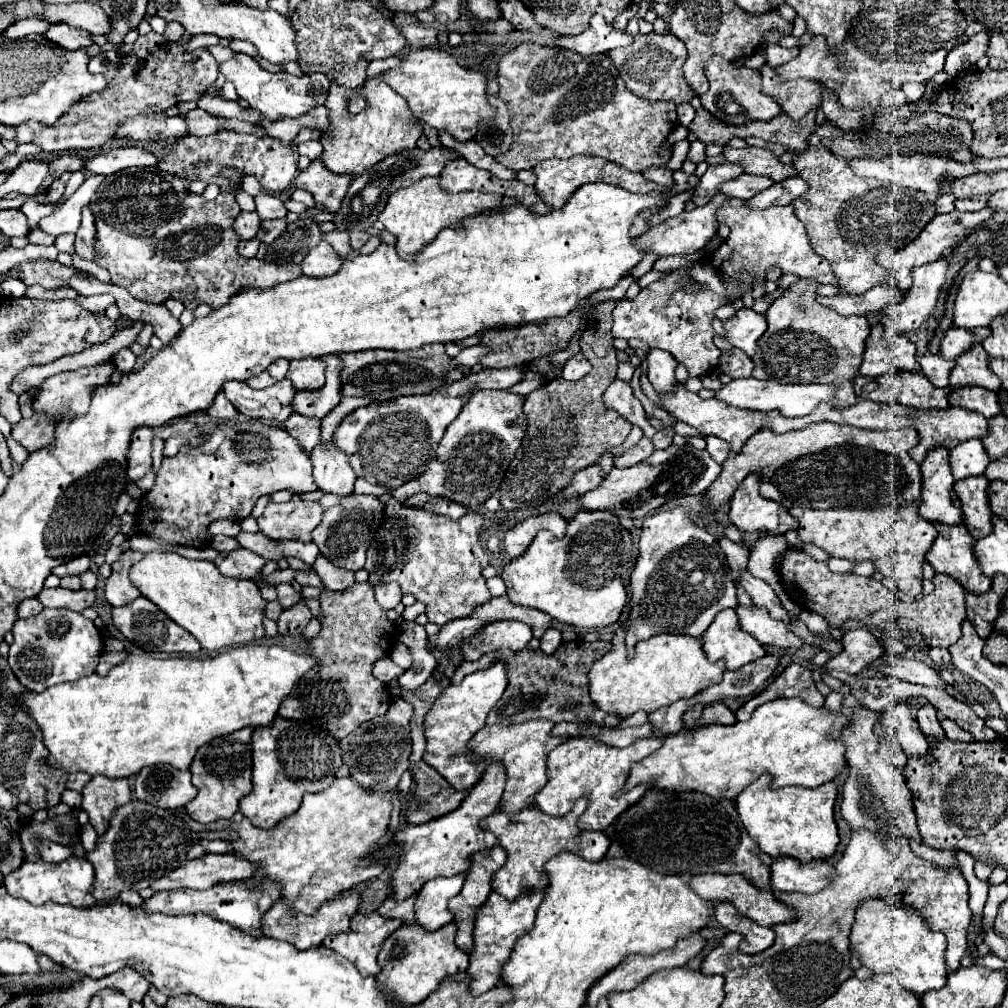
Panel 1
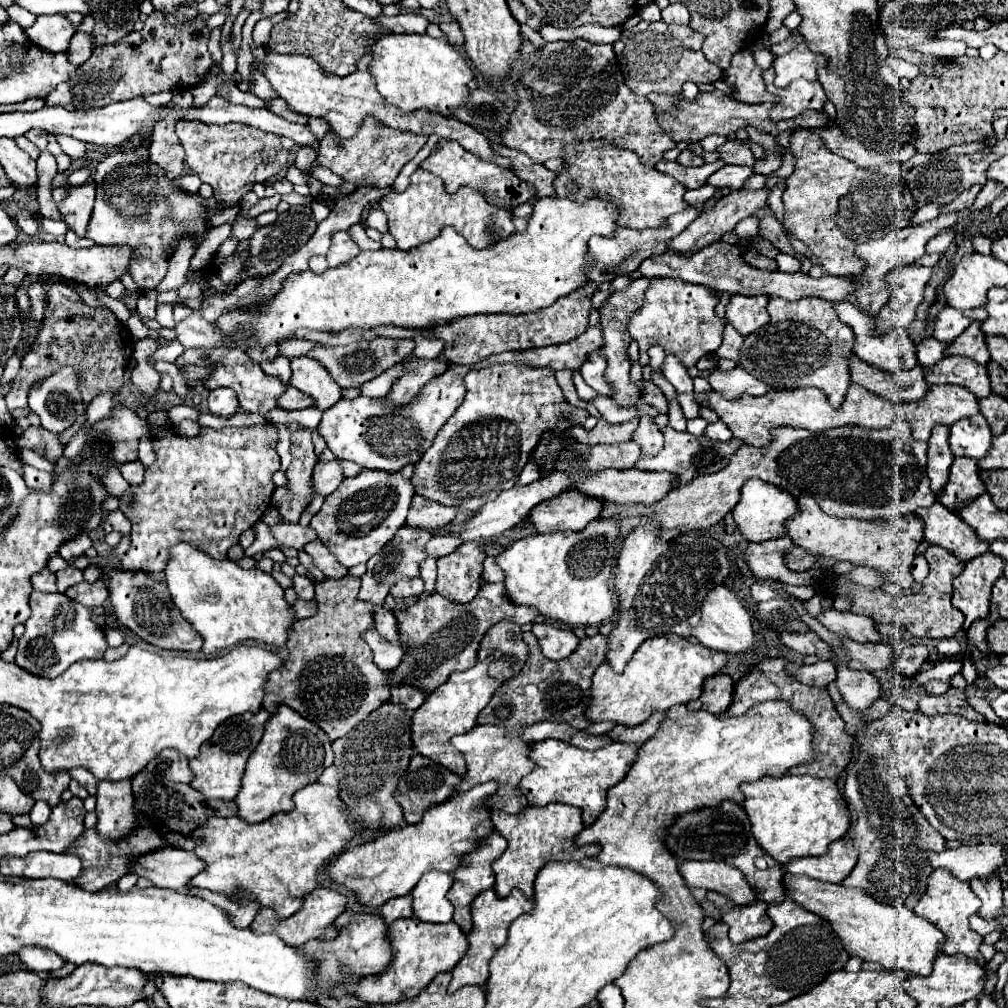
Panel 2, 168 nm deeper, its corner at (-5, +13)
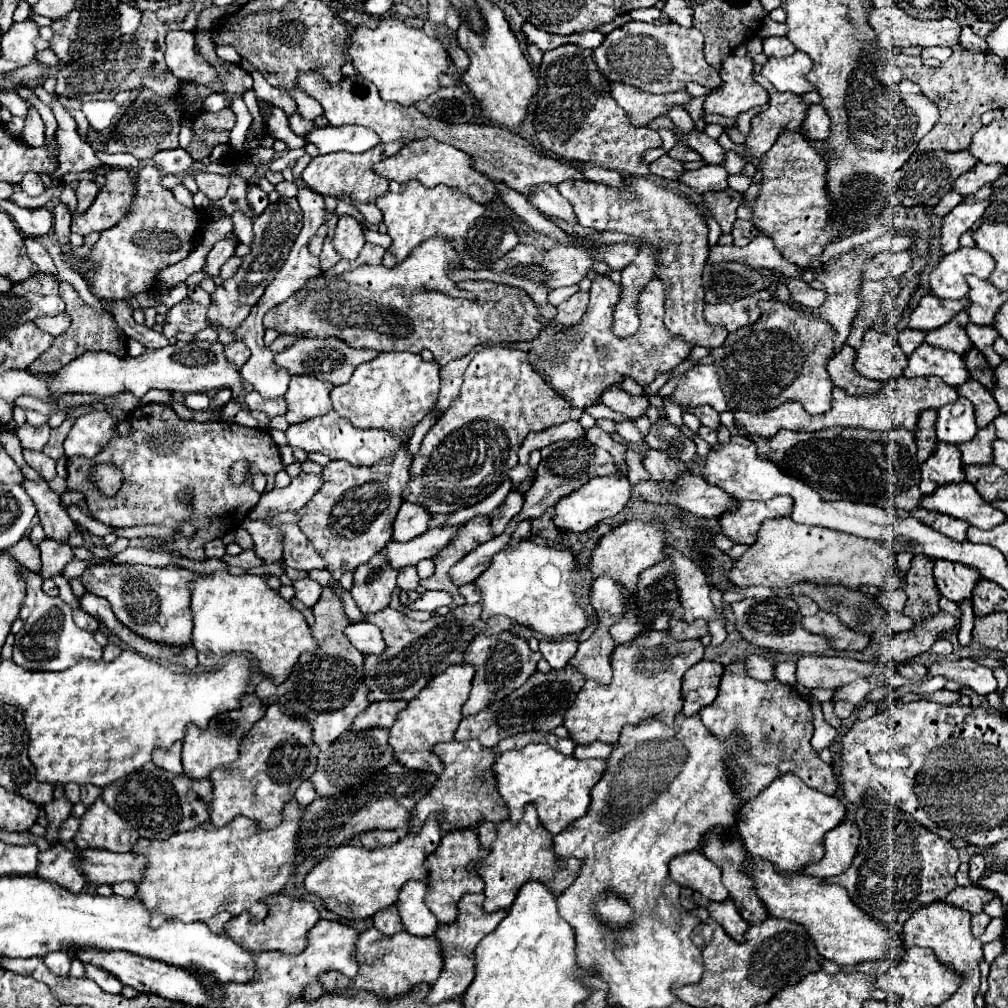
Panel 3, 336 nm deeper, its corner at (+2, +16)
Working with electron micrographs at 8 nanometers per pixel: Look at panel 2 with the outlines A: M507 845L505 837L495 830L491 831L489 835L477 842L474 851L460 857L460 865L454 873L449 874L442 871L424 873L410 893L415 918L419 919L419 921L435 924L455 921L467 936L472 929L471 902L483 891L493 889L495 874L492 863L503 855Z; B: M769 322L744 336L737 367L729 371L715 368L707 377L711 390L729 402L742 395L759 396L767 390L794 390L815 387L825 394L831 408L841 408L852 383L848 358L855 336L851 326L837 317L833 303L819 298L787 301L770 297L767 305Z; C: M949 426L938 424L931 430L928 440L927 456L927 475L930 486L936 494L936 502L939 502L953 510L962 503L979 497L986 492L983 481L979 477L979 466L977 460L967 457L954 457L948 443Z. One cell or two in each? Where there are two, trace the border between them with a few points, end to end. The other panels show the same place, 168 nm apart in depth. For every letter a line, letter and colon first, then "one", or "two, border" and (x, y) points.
A: two, border (452, 874), (452, 882), (445, 896), (453, 907), (452, 919)
B: two, border (738, 366), (741, 366), (756, 378), (762, 380), (770, 389)
C: two, border (954, 457), (950, 462), (948, 478), (936, 494)

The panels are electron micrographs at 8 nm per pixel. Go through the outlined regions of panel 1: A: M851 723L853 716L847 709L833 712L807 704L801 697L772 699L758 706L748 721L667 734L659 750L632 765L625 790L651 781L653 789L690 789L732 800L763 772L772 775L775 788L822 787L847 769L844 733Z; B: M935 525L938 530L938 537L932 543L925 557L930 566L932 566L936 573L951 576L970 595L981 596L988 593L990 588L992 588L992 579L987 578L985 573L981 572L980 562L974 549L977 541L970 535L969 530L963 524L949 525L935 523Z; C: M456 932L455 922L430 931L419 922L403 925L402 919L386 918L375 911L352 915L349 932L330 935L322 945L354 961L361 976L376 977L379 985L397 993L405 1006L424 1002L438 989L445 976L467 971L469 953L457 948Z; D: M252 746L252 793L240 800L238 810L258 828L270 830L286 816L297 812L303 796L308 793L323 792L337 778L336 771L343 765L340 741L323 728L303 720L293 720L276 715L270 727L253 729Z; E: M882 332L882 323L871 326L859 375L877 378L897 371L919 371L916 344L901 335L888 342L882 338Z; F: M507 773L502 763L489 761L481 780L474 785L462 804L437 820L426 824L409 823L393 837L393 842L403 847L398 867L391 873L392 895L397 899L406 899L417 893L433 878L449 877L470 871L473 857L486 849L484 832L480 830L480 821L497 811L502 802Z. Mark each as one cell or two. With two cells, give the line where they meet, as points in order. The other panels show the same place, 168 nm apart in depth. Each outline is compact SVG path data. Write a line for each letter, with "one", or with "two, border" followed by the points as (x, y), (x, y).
A: one
B: one
C: two, border (402, 924), (381, 944), (376, 957), (378, 972), (375, 976)
D: one
E: one
F: one

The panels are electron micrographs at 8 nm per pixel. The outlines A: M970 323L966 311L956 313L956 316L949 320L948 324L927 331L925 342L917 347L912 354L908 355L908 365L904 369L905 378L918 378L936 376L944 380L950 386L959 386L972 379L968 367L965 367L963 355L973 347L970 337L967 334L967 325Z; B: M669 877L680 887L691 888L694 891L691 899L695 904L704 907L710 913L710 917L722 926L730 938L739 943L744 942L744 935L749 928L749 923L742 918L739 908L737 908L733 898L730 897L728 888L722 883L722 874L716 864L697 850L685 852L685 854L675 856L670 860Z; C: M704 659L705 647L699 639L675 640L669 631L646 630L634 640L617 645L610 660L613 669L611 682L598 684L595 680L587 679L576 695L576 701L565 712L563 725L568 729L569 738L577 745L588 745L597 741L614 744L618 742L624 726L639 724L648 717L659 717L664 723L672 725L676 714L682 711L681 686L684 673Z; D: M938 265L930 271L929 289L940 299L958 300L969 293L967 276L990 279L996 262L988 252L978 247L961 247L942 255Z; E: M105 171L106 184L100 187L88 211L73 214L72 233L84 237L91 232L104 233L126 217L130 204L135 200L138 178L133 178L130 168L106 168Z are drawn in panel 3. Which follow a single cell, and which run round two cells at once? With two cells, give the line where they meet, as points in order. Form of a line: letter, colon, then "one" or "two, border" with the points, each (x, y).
A: two, border (925, 342), (932, 346), (955, 351), (962, 356)
B: two, border (694, 891), (696, 890), (705, 898), (715, 901), (729, 897)
C: one
D: one
E: one

